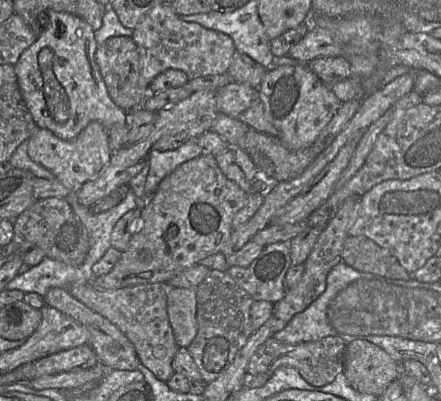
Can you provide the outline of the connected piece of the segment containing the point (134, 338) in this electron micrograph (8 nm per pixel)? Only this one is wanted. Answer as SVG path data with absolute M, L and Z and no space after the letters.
M74 282L67 290L75 299L113 323L131 342L140 363L158 380L167 382L175 373L172 360L179 348L167 313L167 294L171 289L172 286L164 282L112 290L100 290L92 282Z

